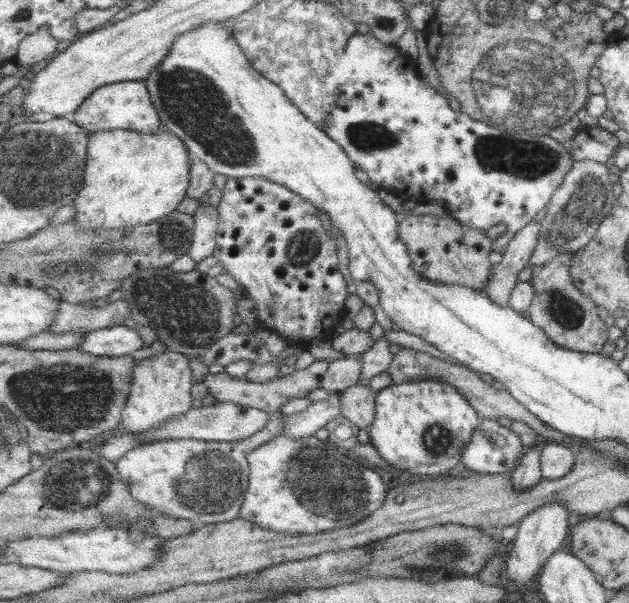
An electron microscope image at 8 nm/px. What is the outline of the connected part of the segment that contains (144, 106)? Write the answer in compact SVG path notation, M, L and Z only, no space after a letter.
M145 81L116 82L97 91L75 113L75 122L93 135L102 130L134 130L144 134L156 134L163 127L159 110Z

